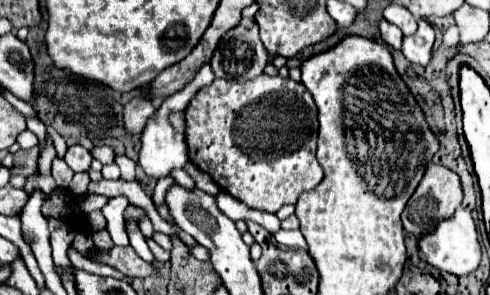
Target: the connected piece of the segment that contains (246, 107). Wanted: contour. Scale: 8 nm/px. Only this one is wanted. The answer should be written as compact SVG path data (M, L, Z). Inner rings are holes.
M263 73L247 83L215 79L189 103L185 117L185 141L189 147L189 159L201 171L209 173L221 189L251 209L277 213L281 205L295 203L303 191L311 191L323 179L323 169L315 159L317 107L305 85L293 81L291 77L271 77Z

